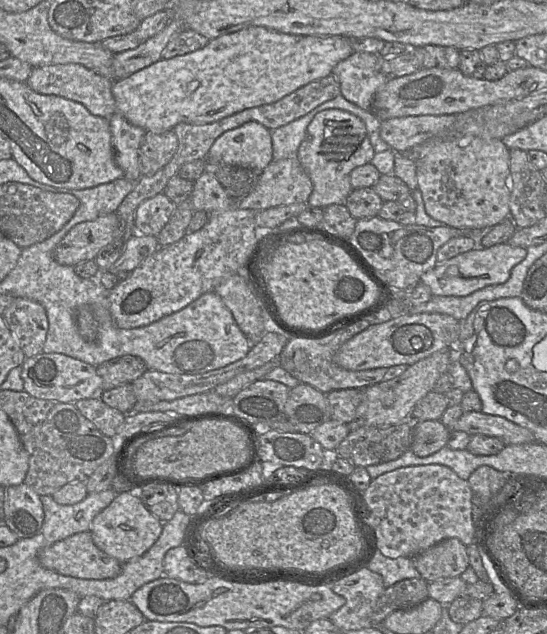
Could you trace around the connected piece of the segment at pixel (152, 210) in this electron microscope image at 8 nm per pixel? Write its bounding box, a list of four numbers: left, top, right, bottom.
[136,193,177,236]

